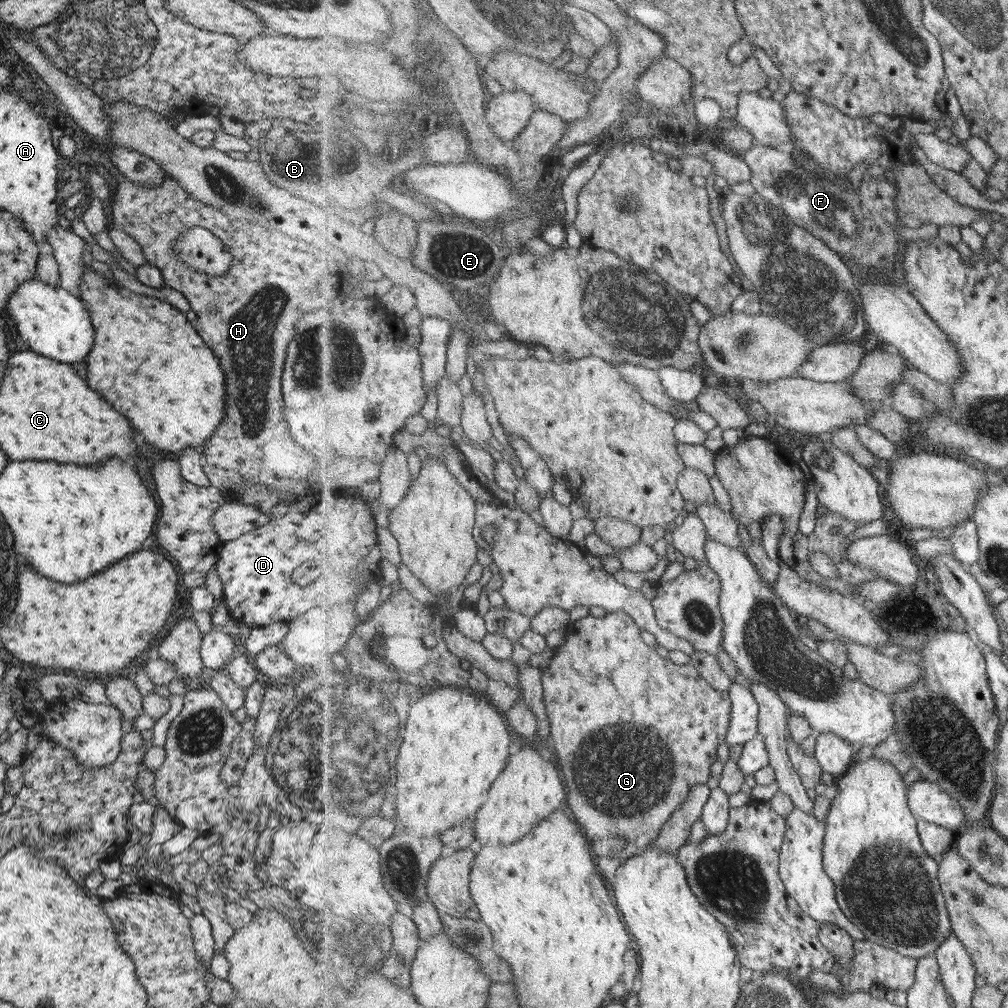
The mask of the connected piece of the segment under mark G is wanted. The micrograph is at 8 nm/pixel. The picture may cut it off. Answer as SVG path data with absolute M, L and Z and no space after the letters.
M617 611L616 613L607 612L604 617L595 618L593 616L588 615L587 617L583 617L577 621L570 621L567 624L566 628L566 641L560 646L556 647L553 650L552 658L550 659L550 663L546 668L542 669L542 685L544 686L544 704L546 708L546 714L548 716L548 722L550 724L550 749L554 753L557 761L561 765L563 784L567 786L568 796L567 801L569 802L569 806L574 813L576 820L583 826L585 826L586 833L590 836L590 841L597 847L597 852L599 855L608 856L611 858L616 858L619 861L624 861L633 855L636 855L641 849L645 848L647 845L650 845L654 842L663 827L667 824L667 821L672 817L672 814L676 812L676 810L685 802L685 799L688 797L690 790L693 788L693 785L701 784L705 782L709 782L711 780L711 766L713 766L713 762L717 759L717 748L726 742L726 738L728 737L729 725L731 725L732 718L732 698L730 694L725 691L718 691L715 687L711 686L707 680L703 679L697 671L692 667L690 663L677 665L673 664L673 662L668 658L663 658L663 656L659 656L656 651L654 651L653 644L650 642L650 638L643 632L642 628L636 623L636 620L625 611Z

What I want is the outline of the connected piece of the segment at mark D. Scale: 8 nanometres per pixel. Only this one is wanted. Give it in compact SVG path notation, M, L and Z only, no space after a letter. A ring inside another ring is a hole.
M241 483L239 486L239 492L235 492L235 498L230 502L236 502L241 505L247 505L253 507L253 509L262 512L269 516L270 520L267 524L260 526L253 530L253 532L245 533L241 537L230 540L229 542L222 543L221 550L218 551L218 555L215 562L215 571L222 584L222 602L230 616L237 622L243 622L249 626L260 627L263 625L273 624L273 622L289 622L296 616L303 614L307 609L317 604L323 604L323 602L335 602L333 605L340 605L341 603L355 603L357 596L359 596L359 575L357 572L363 570L363 558L374 553L374 549L377 547L377 524L375 524L375 518L373 518L373 512L371 512L371 506L362 500L361 498L343 498L343 496L324 497L323 495L315 496L297 496L293 498L291 493L271 492L267 490L267 487L261 483ZM293 570L299 570L299 580L297 582L291 581L291 573Z

